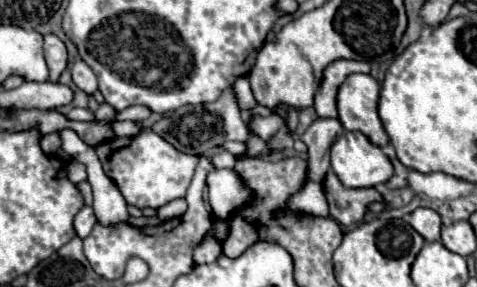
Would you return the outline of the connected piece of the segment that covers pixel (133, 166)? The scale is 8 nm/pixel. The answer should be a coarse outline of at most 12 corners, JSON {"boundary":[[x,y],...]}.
{"boundary":[[148,129],[96,155],[128,205],[184,197],[196,157]]}

